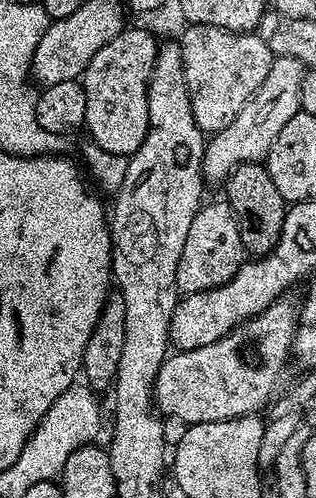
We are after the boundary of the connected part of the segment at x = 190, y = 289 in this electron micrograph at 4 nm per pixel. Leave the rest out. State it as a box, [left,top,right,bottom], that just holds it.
[174,202,244,295]

